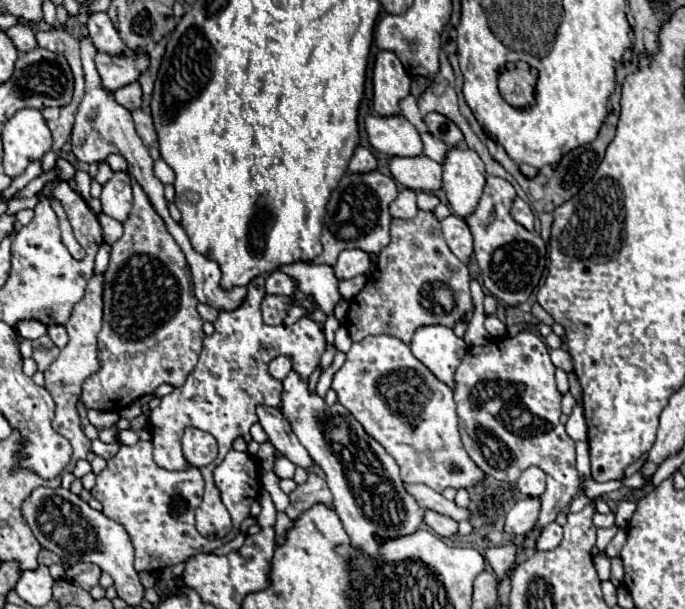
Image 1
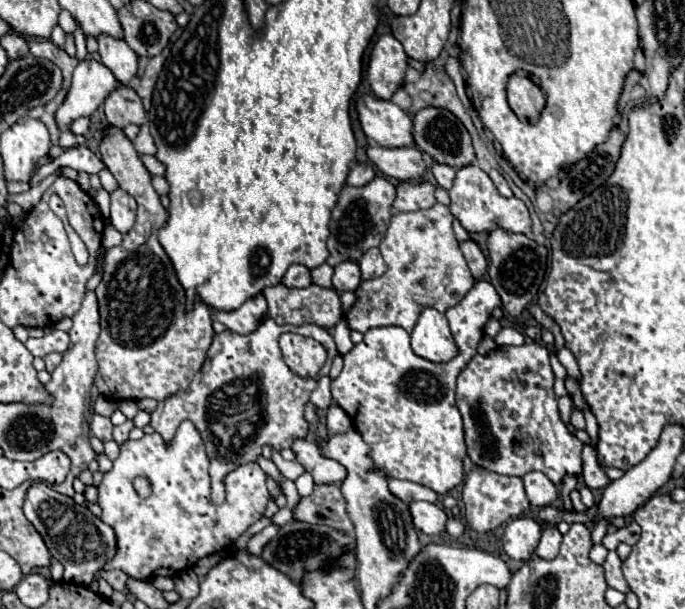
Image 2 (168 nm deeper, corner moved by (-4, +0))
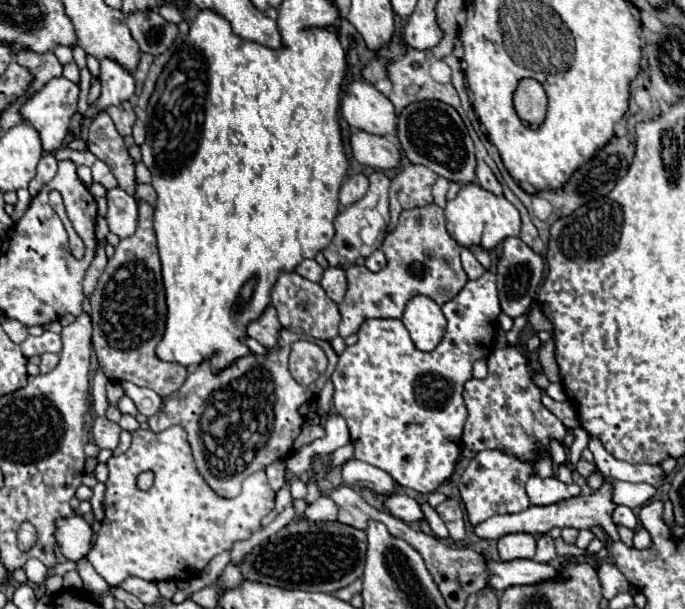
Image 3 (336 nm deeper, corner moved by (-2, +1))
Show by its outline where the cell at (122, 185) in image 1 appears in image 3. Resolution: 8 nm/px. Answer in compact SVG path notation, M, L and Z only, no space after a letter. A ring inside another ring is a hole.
M121 187L107 191L107 225L117 237L131 237L137 227L137 203Z

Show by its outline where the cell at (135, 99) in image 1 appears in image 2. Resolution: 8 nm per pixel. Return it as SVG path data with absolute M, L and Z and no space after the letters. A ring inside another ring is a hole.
M119 86L117 90L113 90L107 96L103 110L105 110L107 122L117 128L125 128L127 124L141 126L147 122L141 98L137 96L137 92L133 88Z

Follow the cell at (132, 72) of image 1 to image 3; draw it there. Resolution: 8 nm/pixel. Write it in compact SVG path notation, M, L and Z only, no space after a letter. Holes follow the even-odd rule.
M59 77L59 79L51 79L51 83L47 83L41 91L37 91L21 107L23 117L39 131L45 153L53 153L59 147L63 147L63 141L69 135L69 123L71 123L73 115L77 113L77 99L79 99L79 85L75 85L73 81L69 81L65 77Z

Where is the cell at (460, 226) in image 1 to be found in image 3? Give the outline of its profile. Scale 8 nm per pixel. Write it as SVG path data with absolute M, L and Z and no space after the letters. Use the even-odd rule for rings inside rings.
M461 249L461 265L463 265L463 269L465 269L465 273L469 275L469 279L479 279L483 273L485 273L485 269L483 269L483 265L473 257L473 253L469 251L469 249Z

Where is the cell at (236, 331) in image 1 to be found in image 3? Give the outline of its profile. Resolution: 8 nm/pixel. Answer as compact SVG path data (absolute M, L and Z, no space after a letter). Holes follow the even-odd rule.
M279 329L277 347L269 347L265 355L249 353L235 359L221 371L213 371L211 361L203 359L197 367L191 369L183 387L163 399L161 411L149 417L149 427L151 431L163 431L171 425L185 427L195 463L205 475L207 483L215 489L217 495L235 497L239 495L241 483L247 475L265 469L275 459L287 459L291 455L293 439L299 435L303 423L303 417L297 409L299 405L317 397L325 381L331 377L335 365L337 353L329 341ZM297 339L315 341L329 357L327 371L309 387L293 381L287 369L289 345Z

